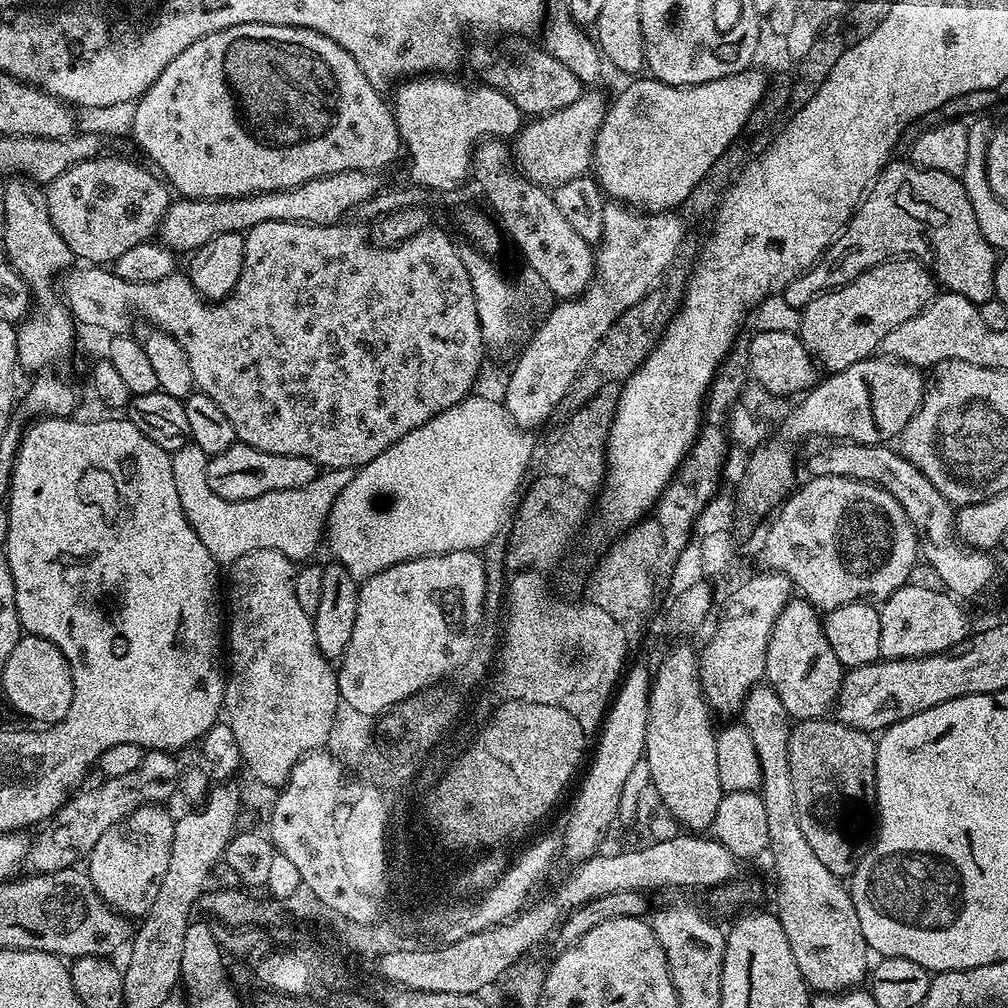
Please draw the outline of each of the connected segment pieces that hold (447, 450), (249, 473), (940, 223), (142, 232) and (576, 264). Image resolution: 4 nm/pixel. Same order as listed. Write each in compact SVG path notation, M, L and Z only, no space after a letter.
M469 395L468 399L450 406L442 414L430 418L430 422L410 430L410 434L406 434L401 440L394 442L386 450L382 450L382 454L378 454L378 458L374 458L369 464L363 464L359 470L353 471L352 480L346 482L346 486L338 494L338 498L328 515L326 544L332 547L332 552L336 555L333 556L335 563L342 565L357 582L369 580L374 574L378 574L384 568L394 566L398 562L406 562L414 558L422 558L423 556L437 556L443 552L475 552L484 550L484 547L499 534L500 527L504 524L504 519L507 516L509 519L510 513L514 508L512 495L517 491L516 496L521 491L522 485L526 480L534 440L525 429L517 428L516 423L508 417L508 411L505 410L503 403L499 399L487 400L484 396L476 395Z
M237 442L222 450L222 454L209 459L206 482L210 490L218 494L218 498L226 498L230 502L242 502L274 490L308 488L310 482L314 482L316 475L318 466L310 458L266 454L266 450L254 450L254 446Z
M913 162L896 163L888 163L876 175L871 188L860 201L860 207L852 213L847 228L836 237L827 252L807 272L803 272L786 285L782 295L786 302L790 302L790 306L803 310L813 296L831 290L841 282L858 278L867 268L883 264L885 260L899 257L901 254L907 254L930 266L937 285L943 286L947 291L962 294L974 305L979 306L993 299L998 256L982 234L976 205L966 194L963 179L938 169L921 168Z
M105 154L70 166L70 170L58 174L58 178L46 185L44 201L50 222L54 224L54 230L62 234L62 242L66 242L77 261L92 266L108 266L126 250L151 241L157 235L160 220L170 203L170 189L155 171L152 172L147 172L142 165L123 160L120 156Z
M489 138L481 140L476 146L475 152L472 153L472 170L471 175L476 176L480 183L480 188L484 191L486 199L492 203L494 211L500 215L498 224L510 239L516 243L518 251L524 255L526 263L532 267L531 275L537 280L541 280L547 286L549 293L559 299L579 296L594 275L594 248L586 242L586 238L581 238L577 232L570 227L570 222L558 210L554 202L552 192L543 184L536 184L532 180L527 180L524 173L514 167L514 156L503 139Z

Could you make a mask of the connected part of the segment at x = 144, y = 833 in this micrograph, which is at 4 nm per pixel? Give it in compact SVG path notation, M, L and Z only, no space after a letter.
M147 804L122 818L87 853L86 871L98 894L114 911L129 918L147 916L162 878L166 878L166 866L170 866L170 846L174 842L176 820L167 807Z

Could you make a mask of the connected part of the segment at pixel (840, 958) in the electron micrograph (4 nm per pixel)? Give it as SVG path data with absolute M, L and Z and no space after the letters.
M767 686L751 688L748 691L748 697L744 700L742 723L746 726L746 730L750 730L750 738L753 739L754 750L758 754L758 766L760 767L760 786L758 791L762 798L762 806L766 806L766 819L768 828L770 829L767 855L769 857L772 856L772 864L776 867L776 908L774 907L774 915L782 922L782 930L786 930L786 942L790 942L790 950L794 950L794 962L798 962L798 970L802 970L802 978L806 981L809 989L811 989L813 993L835 994L859 989L861 985L863 985L860 983L862 983L863 980L865 983L866 977L870 972L870 960L868 964L870 949L867 942L864 941L862 926L858 922L858 910L854 910L851 891L846 887L845 881L841 879L841 877L830 874L830 870L826 870L826 866L822 866L822 862L814 855L814 850L811 849L810 842L806 842L806 834L802 834L802 826L798 826L798 814L794 806L794 785L790 782L790 746L788 745L793 725L790 723L786 706L782 706L782 698L778 698L776 691Z

